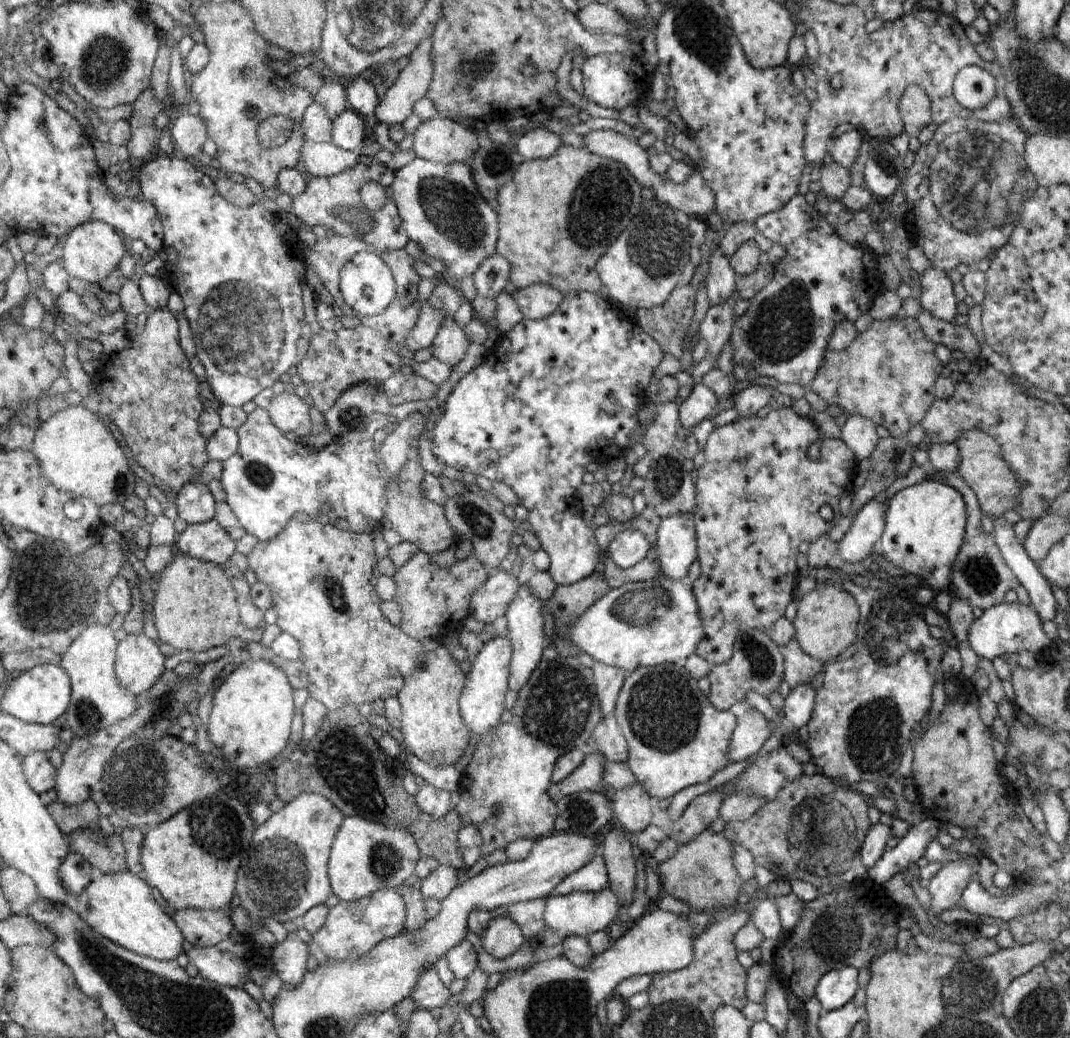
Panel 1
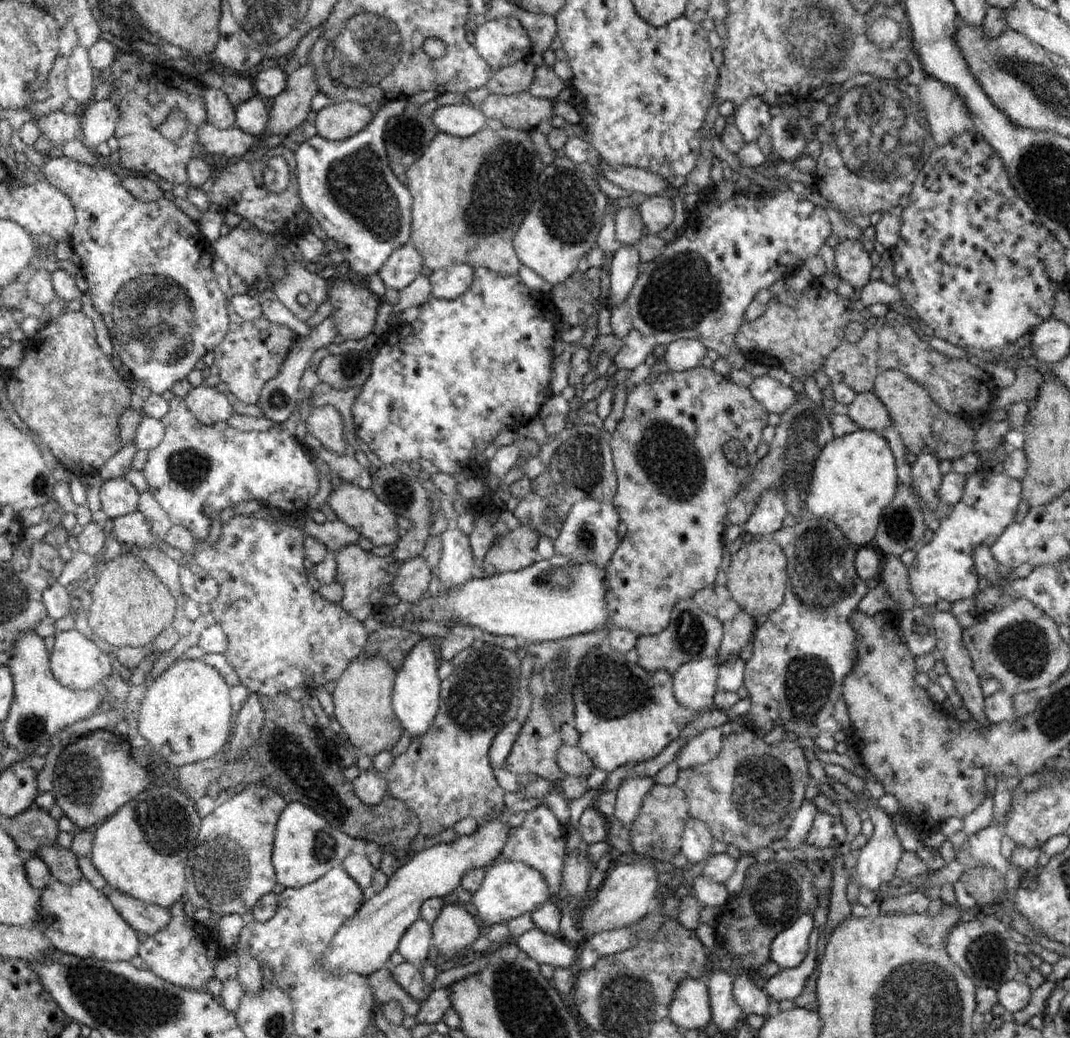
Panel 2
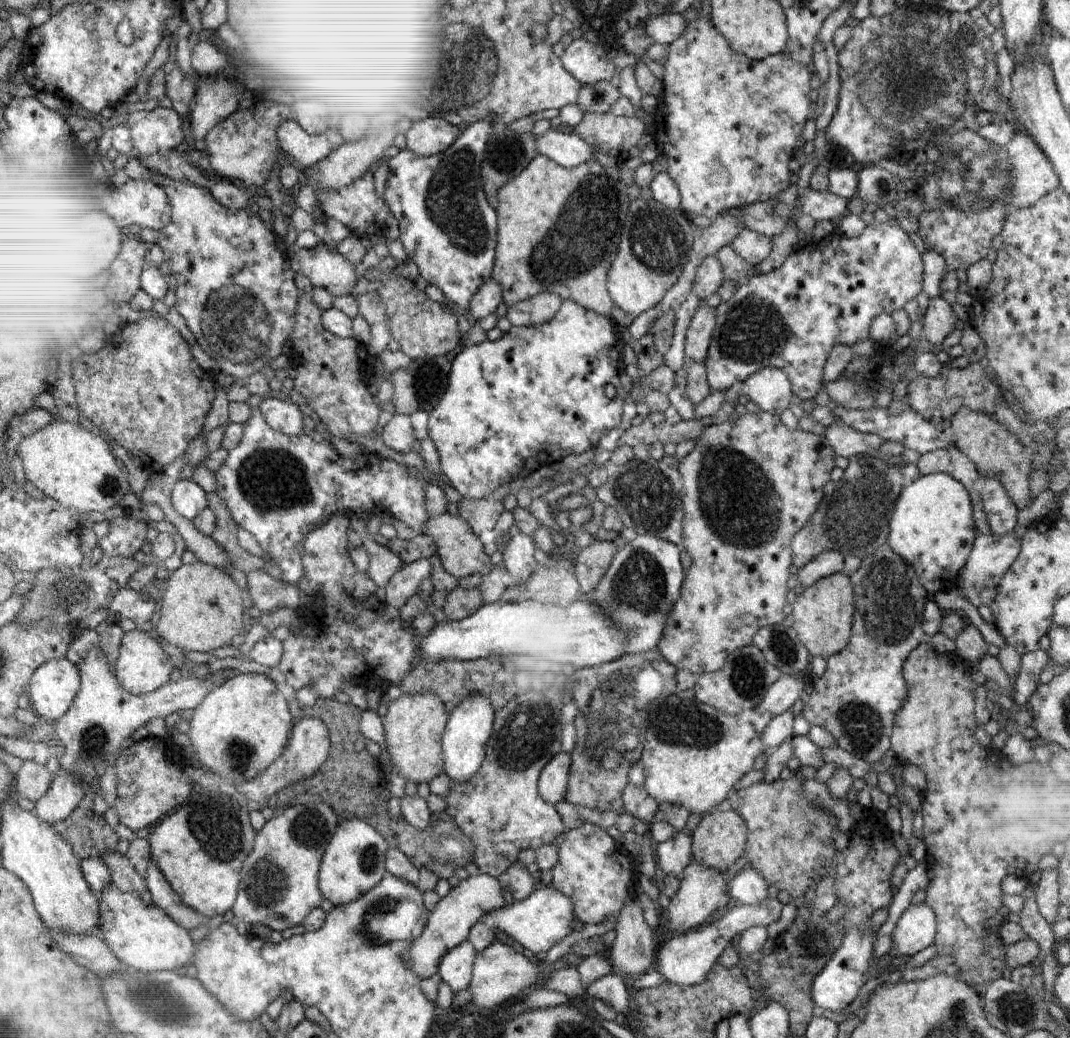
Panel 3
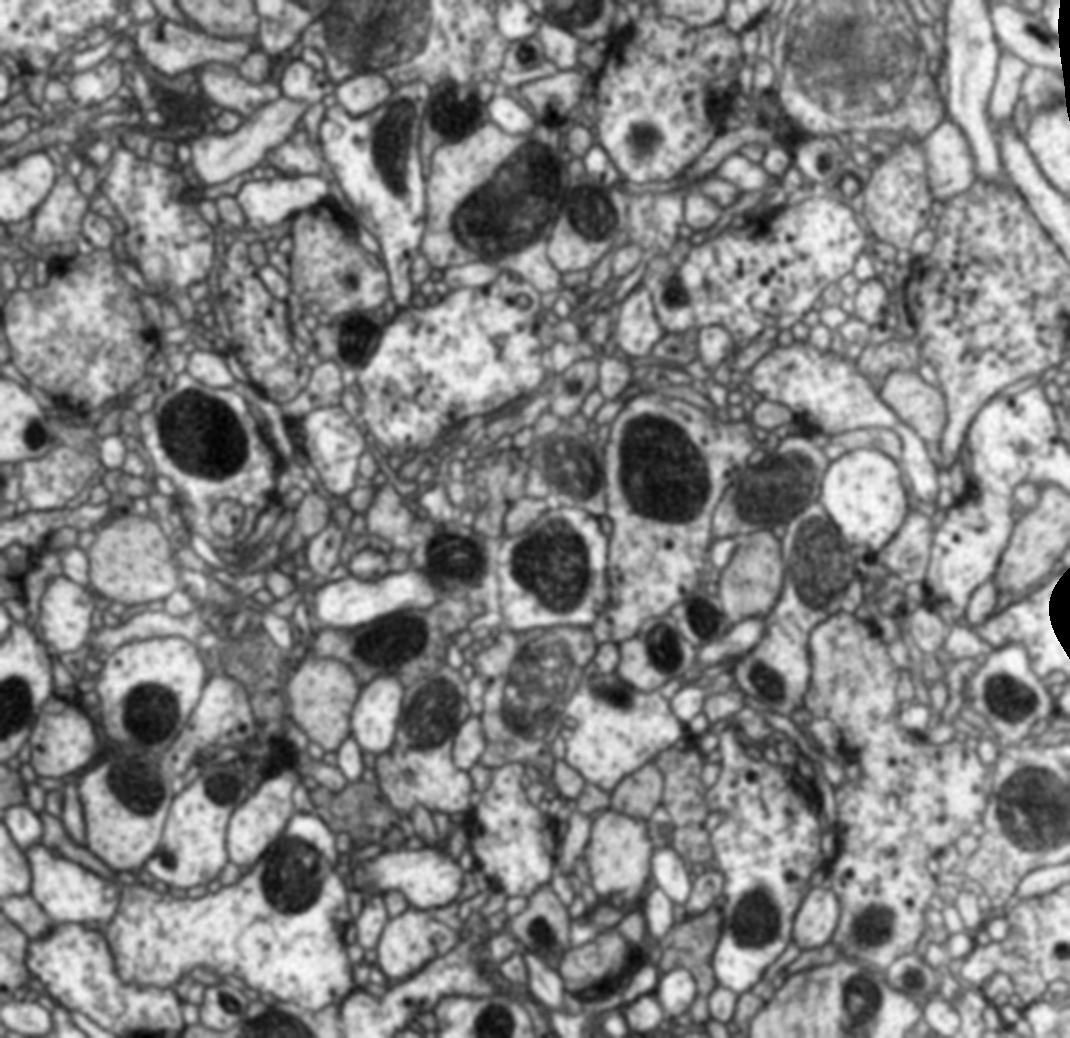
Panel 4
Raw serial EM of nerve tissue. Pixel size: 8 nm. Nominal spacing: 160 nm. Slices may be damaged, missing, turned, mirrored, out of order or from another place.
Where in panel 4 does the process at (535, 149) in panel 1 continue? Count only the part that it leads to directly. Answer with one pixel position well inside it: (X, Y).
(514, 118)

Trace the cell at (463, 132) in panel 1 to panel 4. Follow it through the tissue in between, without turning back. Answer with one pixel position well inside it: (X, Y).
(366, 92)

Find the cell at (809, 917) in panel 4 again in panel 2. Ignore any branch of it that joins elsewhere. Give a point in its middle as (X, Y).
(878, 861)

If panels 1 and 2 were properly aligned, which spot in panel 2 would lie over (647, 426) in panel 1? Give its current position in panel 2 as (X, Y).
(568, 395)

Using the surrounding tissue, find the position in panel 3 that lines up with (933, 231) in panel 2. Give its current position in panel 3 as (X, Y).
(1021, 284)

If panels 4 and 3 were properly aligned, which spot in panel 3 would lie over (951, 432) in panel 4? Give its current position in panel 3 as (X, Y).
(1021, 455)

